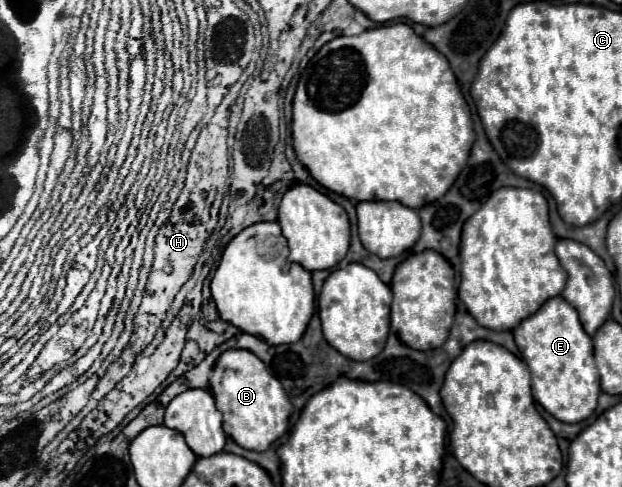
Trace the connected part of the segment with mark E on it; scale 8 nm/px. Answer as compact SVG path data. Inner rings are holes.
M561 296L549 298L533 316L525 318L515 330L515 344L531 370L533 398L561 422L581 422L597 408L599 372L593 362L593 342L583 330L577 310Z

